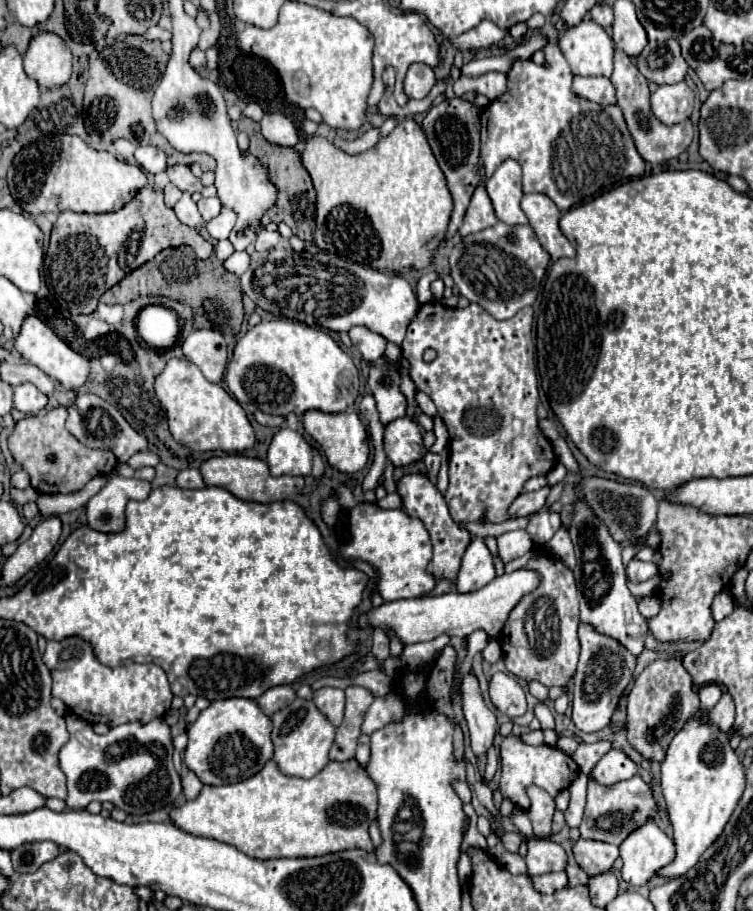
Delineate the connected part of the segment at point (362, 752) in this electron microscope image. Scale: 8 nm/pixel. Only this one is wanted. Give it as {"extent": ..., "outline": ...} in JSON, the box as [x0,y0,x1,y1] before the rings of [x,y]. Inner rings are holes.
{"extent":[356,735,370,767],"outline":[[[362,735],[358,739],[358,749],[356,749],[356,761],[366,767],[368,765],[368,759],[370,759],[370,737],[368,735]]]}

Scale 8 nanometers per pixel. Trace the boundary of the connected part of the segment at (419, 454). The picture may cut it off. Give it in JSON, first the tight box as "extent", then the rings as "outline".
{"extent":[384,417,426,467],"outline":[[[410,417],[396,419],[386,427],[386,431],[384,431],[384,453],[396,467],[412,465],[412,463],[416,463],[418,459],[424,457],[426,447],[422,445],[422,435],[418,431],[418,425],[414,425],[414,421]]]}

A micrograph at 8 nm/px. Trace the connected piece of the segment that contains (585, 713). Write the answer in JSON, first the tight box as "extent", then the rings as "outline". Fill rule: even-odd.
{"extent":[572,623,636,733],"outline":[[[580,623],[578,625],[578,639],[580,639],[580,661],[578,671],[572,679],[572,693],[574,693],[574,725],[584,733],[596,733],[606,727],[612,719],[612,713],[624,693],[626,685],[632,679],[636,657],[622,647],[612,637],[598,633],[592,625]]]}

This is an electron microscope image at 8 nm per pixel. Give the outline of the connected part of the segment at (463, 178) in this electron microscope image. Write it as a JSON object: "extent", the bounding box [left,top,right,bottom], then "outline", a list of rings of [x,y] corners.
{"extent":[422,99,480,239],"outline":[[[450,99],[450,101],[442,101],[438,105],[434,105],[422,123],[422,129],[428,137],[428,143],[434,151],[434,157],[438,159],[438,165],[448,181],[448,189],[452,193],[454,199],[454,211],[452,211],[452,219],[450,219],[450,227],[446,231],[446,239],[452,239],[454,233],[458,231],[458,227],[462,225],[464,213],[468,209],[470,197],[476,189],[476,185],[480,183],[480,175],[478,175],[478,153],[480,153],[480,109],[474,103],[466,103],[464,99]]]}

